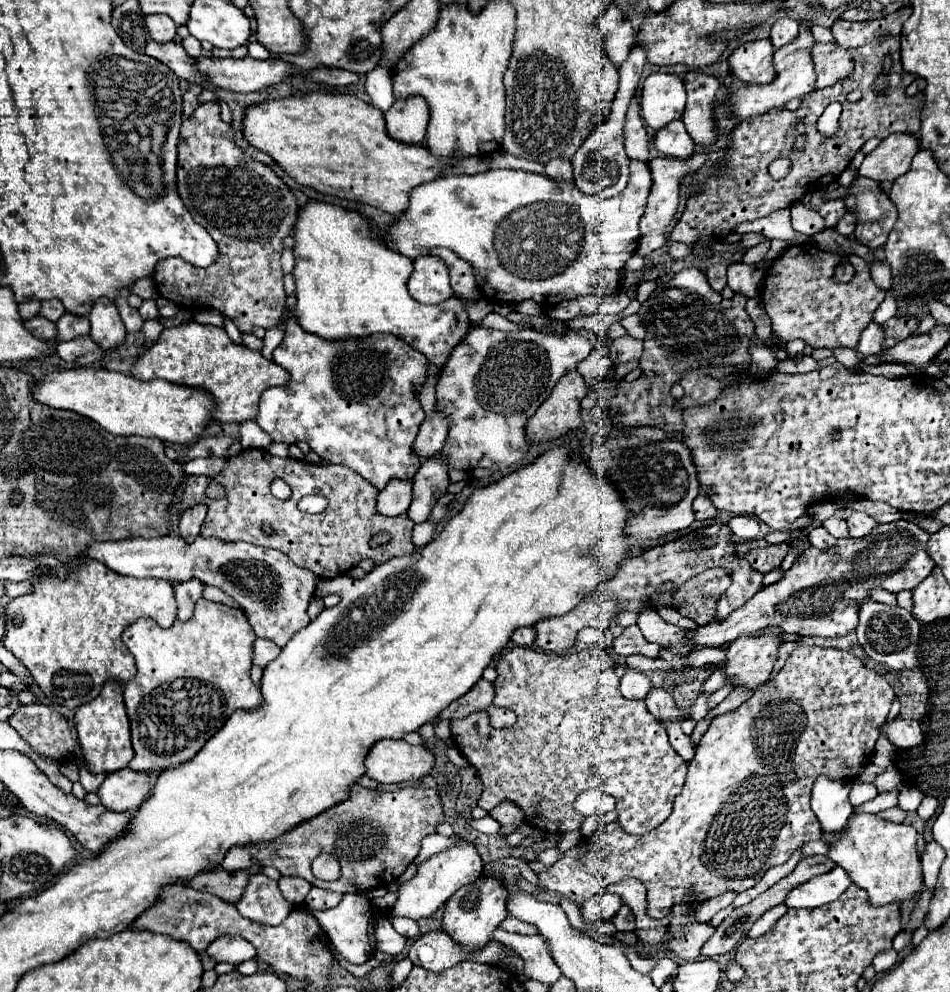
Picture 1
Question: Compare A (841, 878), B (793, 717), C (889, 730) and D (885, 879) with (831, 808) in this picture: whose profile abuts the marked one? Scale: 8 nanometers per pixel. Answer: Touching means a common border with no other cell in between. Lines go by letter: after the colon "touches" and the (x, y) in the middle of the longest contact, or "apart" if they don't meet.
A: apart
B: touches (811, 794)
C: apart
D: touches (841, 828)

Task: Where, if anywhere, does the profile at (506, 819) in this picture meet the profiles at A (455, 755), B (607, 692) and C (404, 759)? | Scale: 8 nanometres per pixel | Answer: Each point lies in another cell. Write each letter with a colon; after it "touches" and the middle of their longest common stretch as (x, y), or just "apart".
A: apart
B: touches (514, 804)
C: apart

